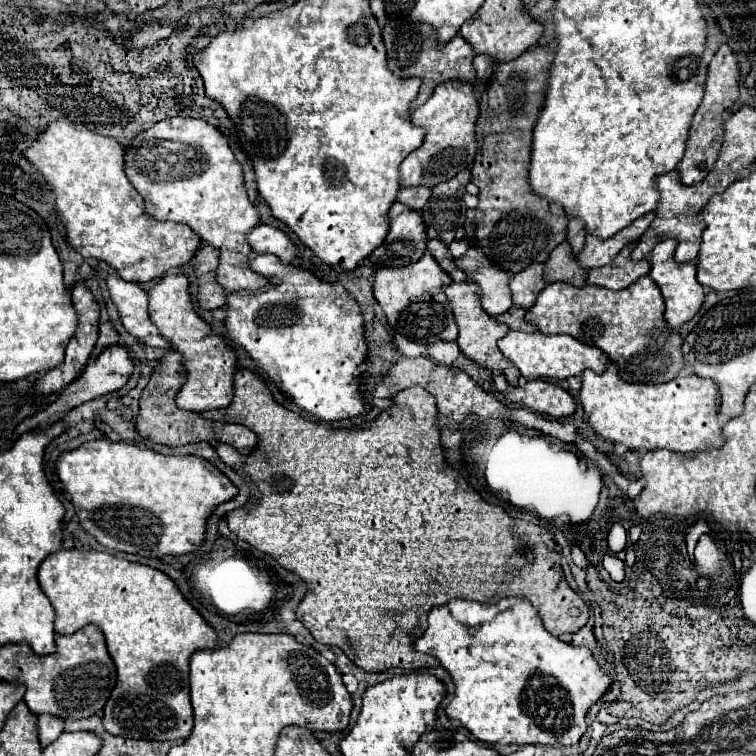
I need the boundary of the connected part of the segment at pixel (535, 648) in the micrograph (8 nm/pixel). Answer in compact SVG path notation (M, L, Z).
M454 598L450 600L448 604L442 604L442 606L434 606L428 614L428 628L426 632L414 642L414 648L418 652L424 652L424 654L430 654L430 656L436 656L442 664L442 668L452 676L452 682L454 682L454 698L450 700L448 708L446 708L446 716L448 718L454 718L458 720L464 728L470 730L470 734L480 740L480 742L486 742L486 744L550 744L550 746L572 746L572 744L578 744L578 740L582 738L582 734L586 732L586 722L584 722L584 716L588 712L588 708L608 690L610 686L610 676L600 670L600 666L596 664L594 656L590 650L586 648L574 648L562 640L558 640L556 636L548 634L542 626L542 620L536 612L536 608L526 600L526 598L502 598L500 602L496 604L484 604L484 602L478 602L478 600L464 600L464 598Z

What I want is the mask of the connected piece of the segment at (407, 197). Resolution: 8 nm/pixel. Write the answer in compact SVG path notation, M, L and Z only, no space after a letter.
M414 186L414 188L402 188L398 194L398 202L408 206L410 210L420 210L426 200L430 198L430 188L426 186Z

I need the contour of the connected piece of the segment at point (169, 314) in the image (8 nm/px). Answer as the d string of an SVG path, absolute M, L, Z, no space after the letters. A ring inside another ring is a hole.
M178 272L164 274L154 288L148 292L148 316L158 332L170 342L170 346L184 356L182 366L186 370L186 382L182 384L176 404L182 410L204 412L214 408L224 408L232 400L232 374L236 366L236 354L226 346L222 336L214 334L210 326L194 312L190 294L188 294L188 278Z

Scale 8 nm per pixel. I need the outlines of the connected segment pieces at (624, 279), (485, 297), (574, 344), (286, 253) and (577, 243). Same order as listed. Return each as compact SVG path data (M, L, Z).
M628 244L624 250L620 250L620 254L610 264L606 264L604 268L592 268L588 272L586 284L604 286L610 290L622 290L622 288L628 288L638 278L646 276L650 264L646 258L632 262L630 260L632 248L634 248L634 244Z
M470 248L464 256L456 258L454 264L468 276L468 280L480 286L480 304L490 316L504 314L512 308L512 294L508 288L510 274L492 266L480 250Z
M508 332L504 338L498 340L498 348L504 356L510 358L510 362L520 370L520 374L526 380L536 380L536 378L564 380L564 378L582 374L586 368L594 370L596 374L602 374L602 370L606 368L606 362L608 362L608 356L602 350L582 344L568 334L548 336L548 334L540 334L540 332L534 332L534 334Z
M258 224L246 234L246 242L252 246L254 254L274 254L284 264L288 264L296 256L296 248L290 238L282 230L272 226Z
M570 218L568 222L568 230L566 230L566 240L570 242L572 246L572 254L578 254L584 246L584 238L586 238L586 232L584 232L584 226L578 218Z

